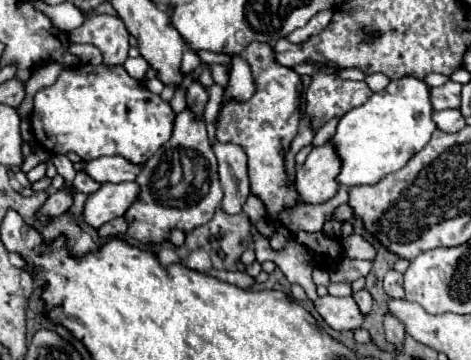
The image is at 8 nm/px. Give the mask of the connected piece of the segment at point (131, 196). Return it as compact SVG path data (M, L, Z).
M120 182L120 184L102 184L100 190L88 196L84 208L84 220L100 228L102 224L124 216L126 210L140 198L140 186L136 182Z

